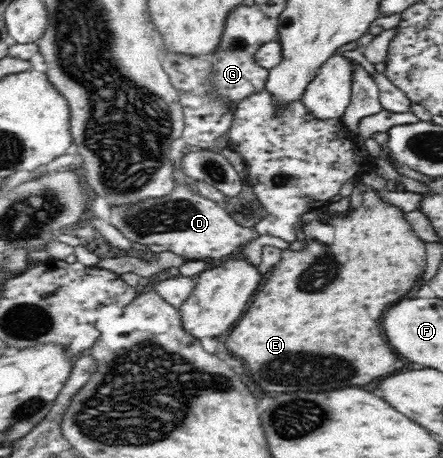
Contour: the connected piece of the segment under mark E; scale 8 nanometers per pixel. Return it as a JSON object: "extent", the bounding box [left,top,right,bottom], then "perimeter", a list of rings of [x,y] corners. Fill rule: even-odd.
{"extent":[223,186,427,391],"perimeter":[[[367,186],[361,199],[361,204],[355,208],[349,208],[346,212],[324,211],[320,216],[306,223],[304,230],[305,245],[302,249],[293,250],[287,248],[280,254],[280,261],[269,269],[268,274],[263,279],[260,287],[249,303],[249,307],[243,312],[243,317],[239,318],[231,331],[228,333],[223,345],[227,349],[243,359],[251,371],[251,377],[267,391],[297,391],[297,389],[309,389],[309,391],[331,391],[331,389],[343,389],[343,387],[353,387],[353,385],[363,385],[369,381],[379,379],[381,375],[391,375],[399,367],[403,367],[401,359],[391,351],[387,345],[383,331],[381,331],[381,315],[387,311],[389,305],[397,303],[403,299],[403,295],[415,285],[419,275],[425,271],[427,247],[422,239],[417,237],[410,223],[404,218],[403,209],[394,204],[385,202],[379,190]]]}

